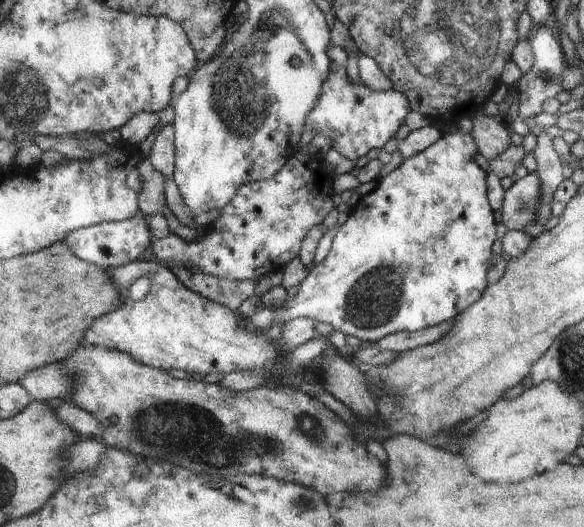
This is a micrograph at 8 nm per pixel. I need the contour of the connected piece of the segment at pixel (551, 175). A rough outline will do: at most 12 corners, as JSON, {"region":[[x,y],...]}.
{"region":[[545,131],[533,154],[540,177],[536,220],[550,219],[553,193],[562,183],[562,161]]}

